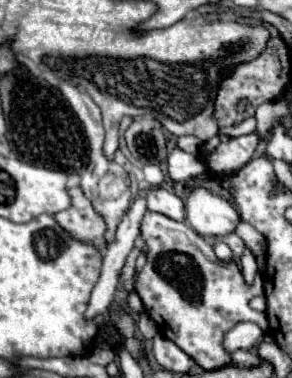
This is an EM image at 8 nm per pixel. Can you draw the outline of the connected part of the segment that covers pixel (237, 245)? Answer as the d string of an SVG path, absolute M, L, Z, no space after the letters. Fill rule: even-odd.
M228 234L228 236L217 236L214 237L214 241L217 242L226 242L230 248L232 248L232 252L236 254L236 256L242 256L242 252L244 252L244 242L242 242L242 238L238 238L236 234Z

